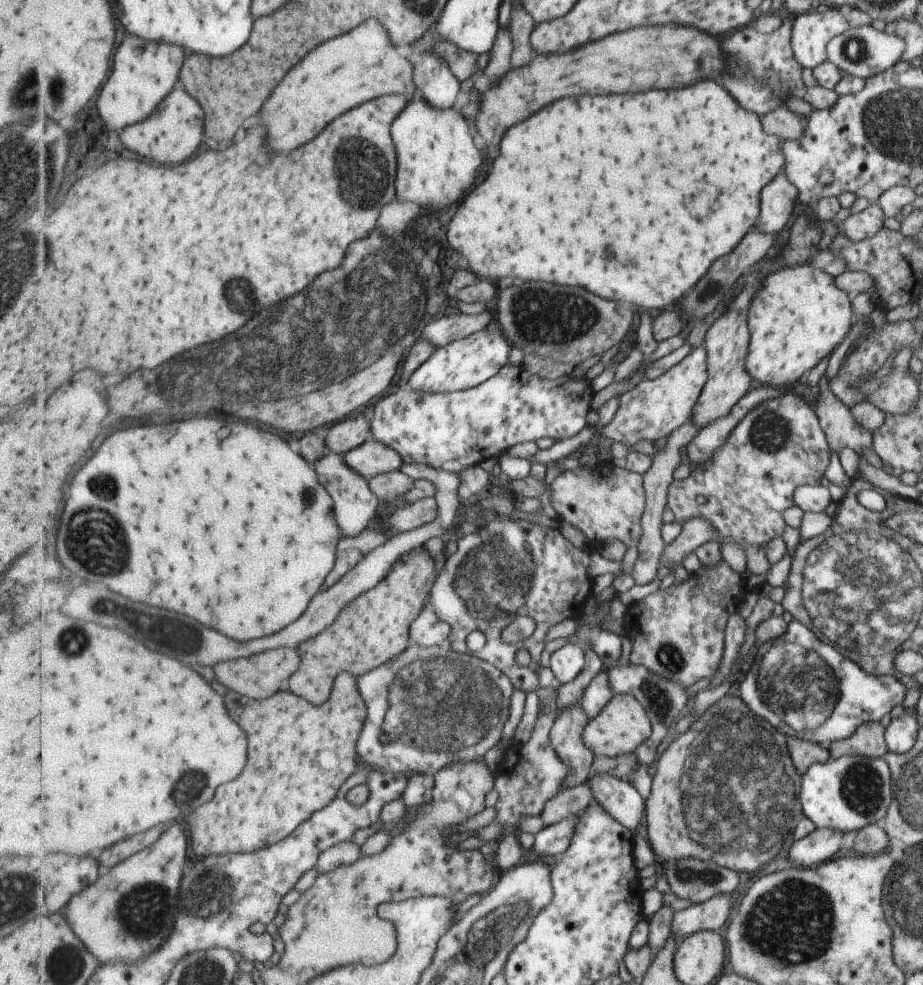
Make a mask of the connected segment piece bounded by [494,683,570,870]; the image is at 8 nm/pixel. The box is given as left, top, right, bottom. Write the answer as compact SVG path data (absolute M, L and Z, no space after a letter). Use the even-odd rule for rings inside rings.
M553 683L537 691L538 698L543 702L543 708L538 714L529 741L522 745L511 743L495 770L495 773L498 774L495 790L500 796L495 805L497 812L499 812L497 822L501 822L507 830L506 837L500 842L498 852L494 856L494 862L505 870L515 868L523 858L523 847L517 838L520 832L518 830L519 822L527 816L540 816L544 806L564 791L565 782L570 776L569 768L553 750L552 739L549 738L560 714L557 708L558 688L558 683Z

